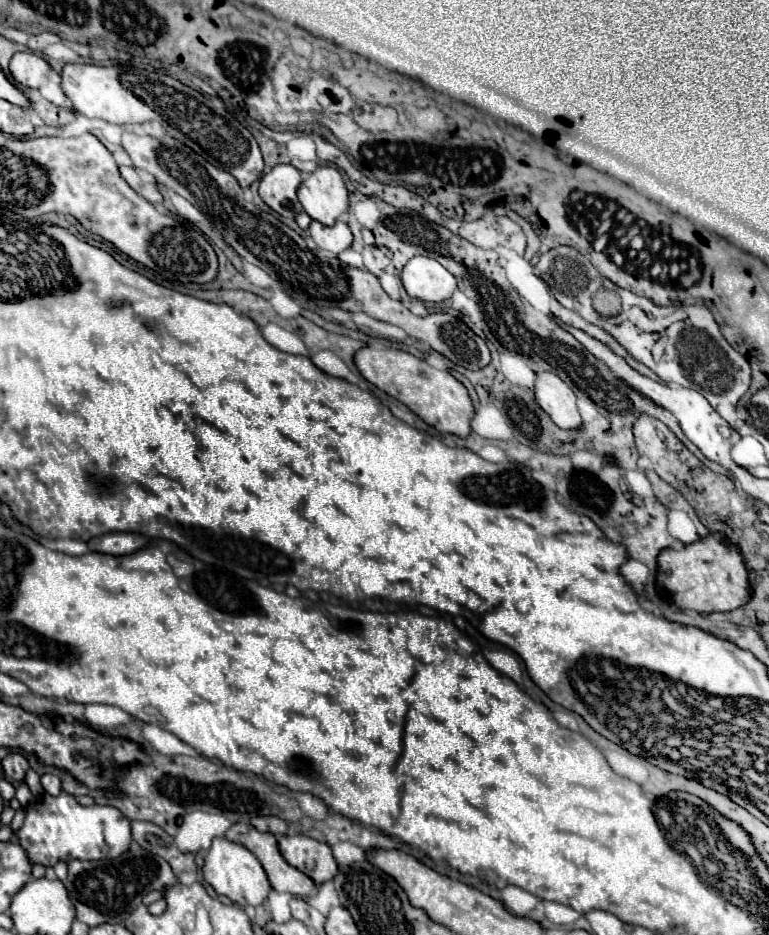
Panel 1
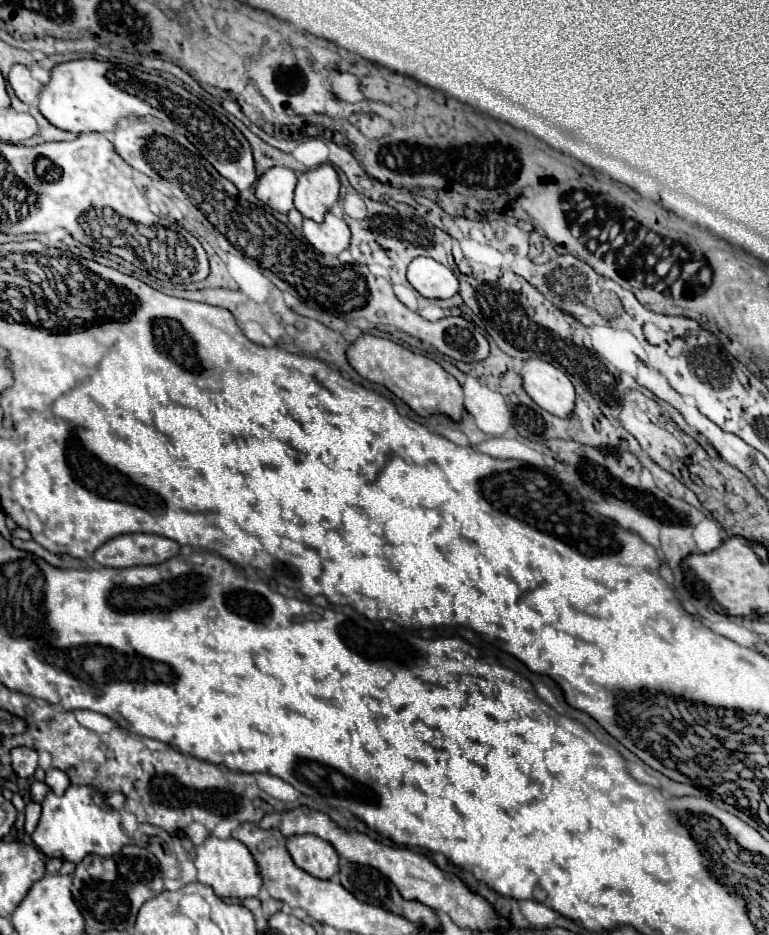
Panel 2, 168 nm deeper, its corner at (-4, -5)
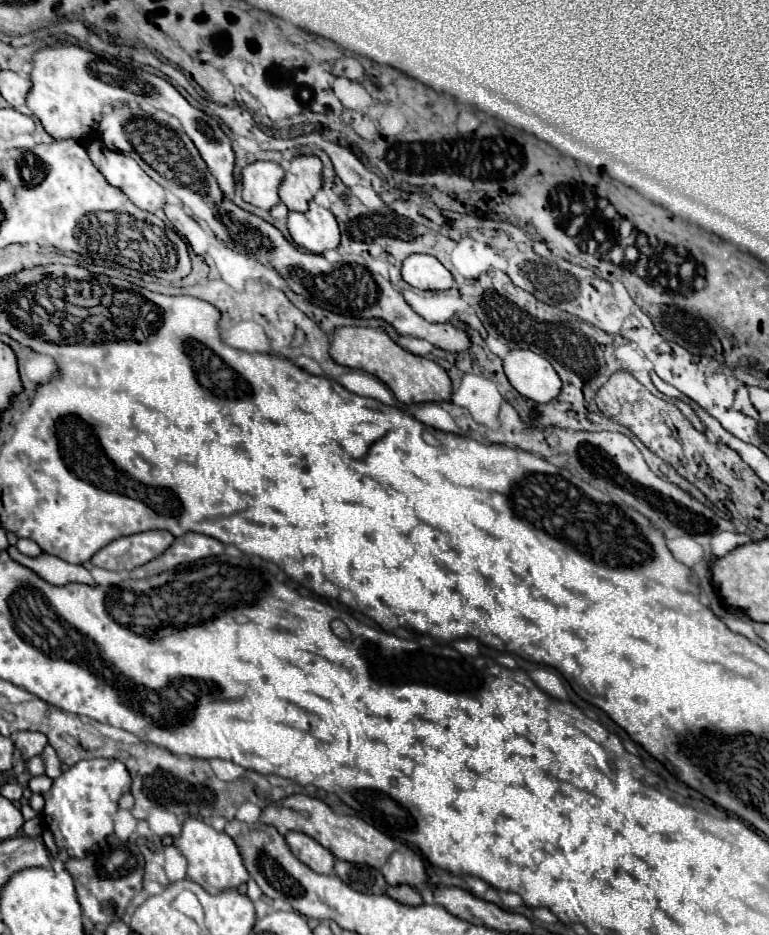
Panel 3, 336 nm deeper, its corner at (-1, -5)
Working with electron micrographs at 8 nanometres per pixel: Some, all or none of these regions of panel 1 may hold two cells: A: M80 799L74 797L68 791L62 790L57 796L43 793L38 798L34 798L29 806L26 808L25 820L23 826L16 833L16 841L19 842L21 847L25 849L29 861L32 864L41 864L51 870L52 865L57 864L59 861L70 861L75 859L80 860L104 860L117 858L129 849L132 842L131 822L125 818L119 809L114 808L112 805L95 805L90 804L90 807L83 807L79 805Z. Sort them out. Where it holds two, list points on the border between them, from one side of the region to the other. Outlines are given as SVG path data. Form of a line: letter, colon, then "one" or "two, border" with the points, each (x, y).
A: one

